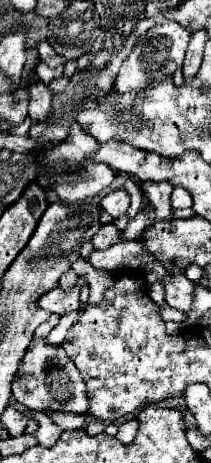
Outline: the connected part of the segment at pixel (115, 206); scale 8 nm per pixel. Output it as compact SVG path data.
M115 190L115 192L107 194L107 196L101 200L101 206L103 206L103 210L109 212L113 218L119 218L119 216L123 216L123 214L127 212L129 202L131 202L131 198L129 198L127 190Z

